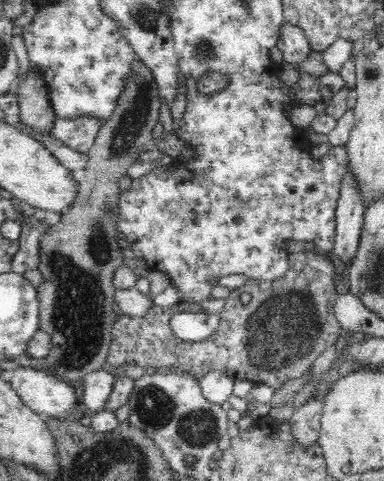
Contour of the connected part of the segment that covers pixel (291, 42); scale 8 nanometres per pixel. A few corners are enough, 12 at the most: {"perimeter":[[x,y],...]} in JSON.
{"perimeter":[[284,21],[277,49],[297,69],[312,51],[305,30]]}

